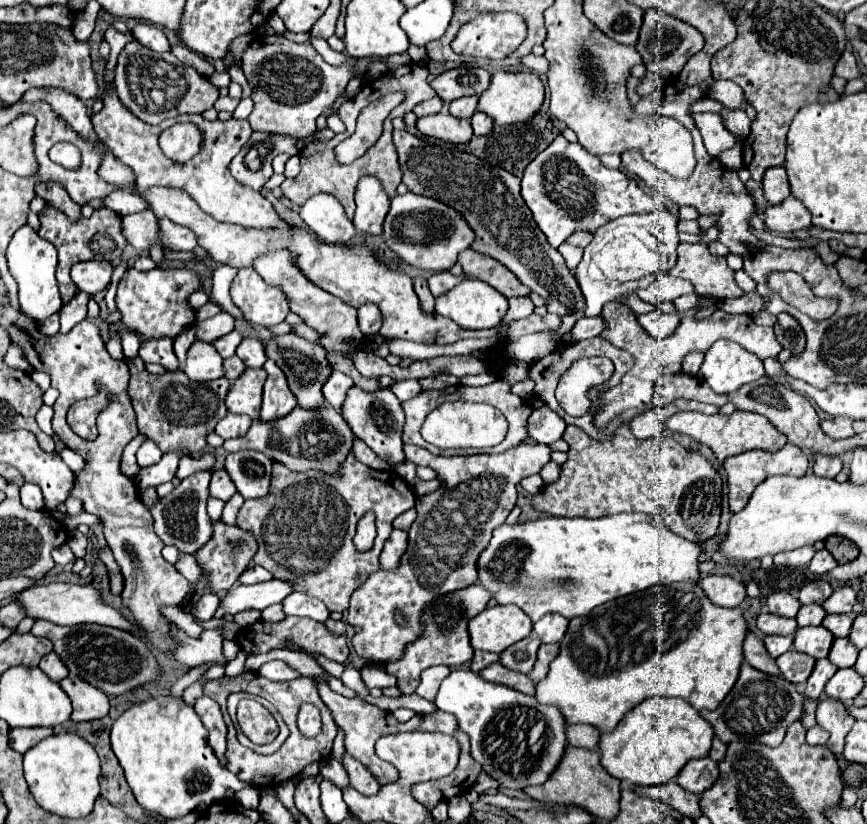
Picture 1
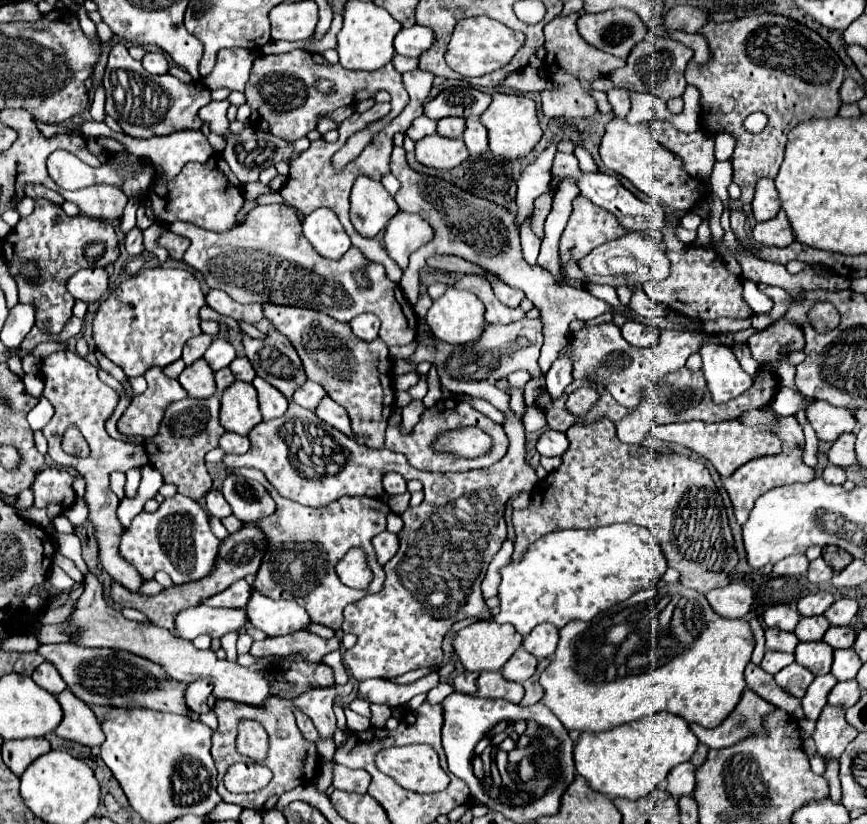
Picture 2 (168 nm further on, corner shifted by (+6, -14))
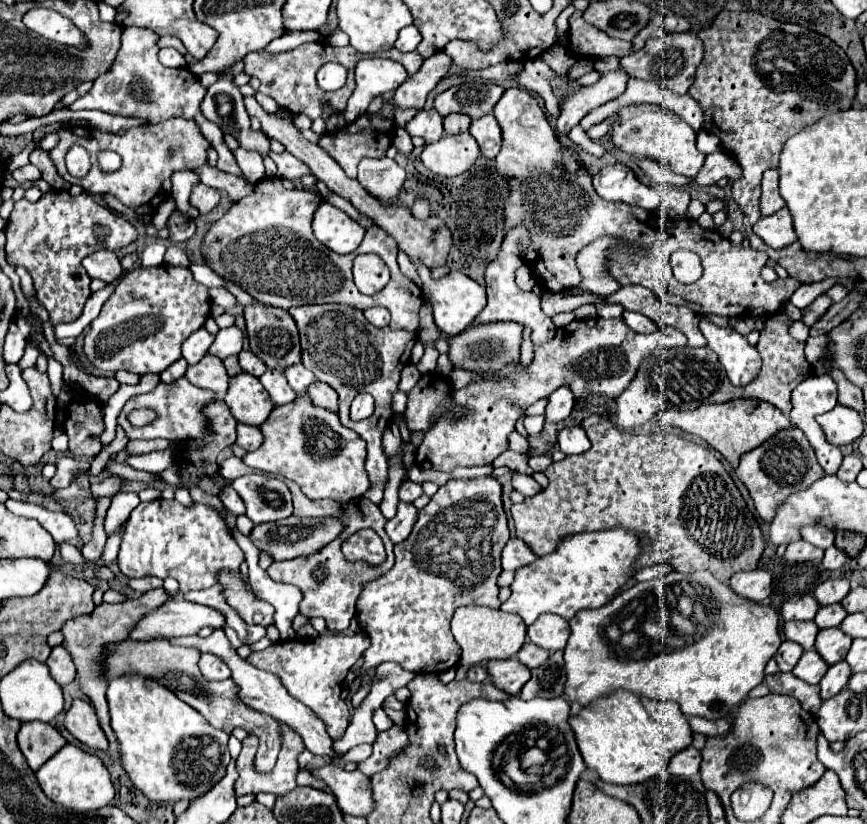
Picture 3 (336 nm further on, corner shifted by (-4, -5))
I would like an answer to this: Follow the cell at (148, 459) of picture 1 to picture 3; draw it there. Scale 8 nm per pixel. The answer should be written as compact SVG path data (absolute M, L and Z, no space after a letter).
M136 492L118 494L118 496L112 500L112 504L110 504L108 512L106 512L106 520L104 520L106 532L112 534L112 532L118 528L118 524L122 524L122 520L126 520L126 518L130 516L130 512L136 508L138 502L140 502L140 498L138 498Z

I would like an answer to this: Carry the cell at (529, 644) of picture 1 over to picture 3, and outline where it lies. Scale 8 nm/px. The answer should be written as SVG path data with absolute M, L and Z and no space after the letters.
M528 640L528 642L520 648L520 652L518 652L516 656L518 656L518 660L520 660L524 666L528 666L528 668L532 670L532 668L538 668L540 664L544 664L544 662L548 660L550 652L544 650L544 648L540 648L540 646L536 646L536 644L532 644L532 642Z

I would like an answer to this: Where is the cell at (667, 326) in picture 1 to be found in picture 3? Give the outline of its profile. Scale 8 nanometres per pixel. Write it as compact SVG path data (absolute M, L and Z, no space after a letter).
M624 312L624 322L634 330L634 332L644 332L644 334L650 334L650 332L656 332L658 326L656 322L652 322L650 318L646 318L644 314L638 314L638 312Z

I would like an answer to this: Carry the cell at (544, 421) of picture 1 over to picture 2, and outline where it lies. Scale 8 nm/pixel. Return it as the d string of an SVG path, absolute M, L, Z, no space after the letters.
M550 429L550 431L542 433L536 449L538 449L540 455L546 455L546 457L562 457L566 453L568 445L570 445L570 441L564 433Z

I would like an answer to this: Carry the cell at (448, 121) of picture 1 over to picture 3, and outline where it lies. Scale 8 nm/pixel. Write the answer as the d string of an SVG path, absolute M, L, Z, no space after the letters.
M462 132L456 136L442 136L438 142L426 144L422 152L424 166L438 176L458 176L468 170L478 158L480 148L470 132Z

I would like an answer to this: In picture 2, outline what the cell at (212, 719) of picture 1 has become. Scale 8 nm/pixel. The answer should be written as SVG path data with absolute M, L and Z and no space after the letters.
M196 679L194 683L188 685L188 691L186 691L186 703L190 705L192 711L196 713L204 713L208 711L208 697L212 693L212 683L210 679Z

